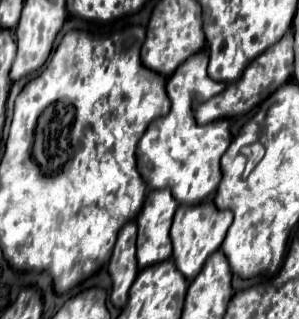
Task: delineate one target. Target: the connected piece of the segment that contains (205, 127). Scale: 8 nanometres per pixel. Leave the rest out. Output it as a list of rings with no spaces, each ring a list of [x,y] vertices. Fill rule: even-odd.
[[[199,50],[173,72],[173,76],[167,80],[171,110],[167,116],[155,118],[137,144],[137,168],[147,186],[155,190],[169,188],[173,198],[181,204],[197,204],[219,186],[219,160],[231,142],[227,118],[209,124],[197,124],[193,116],[193,104],[213,98],[227,86],[225,82],[215,82],[209,78],[207,62],[207,52]]]

